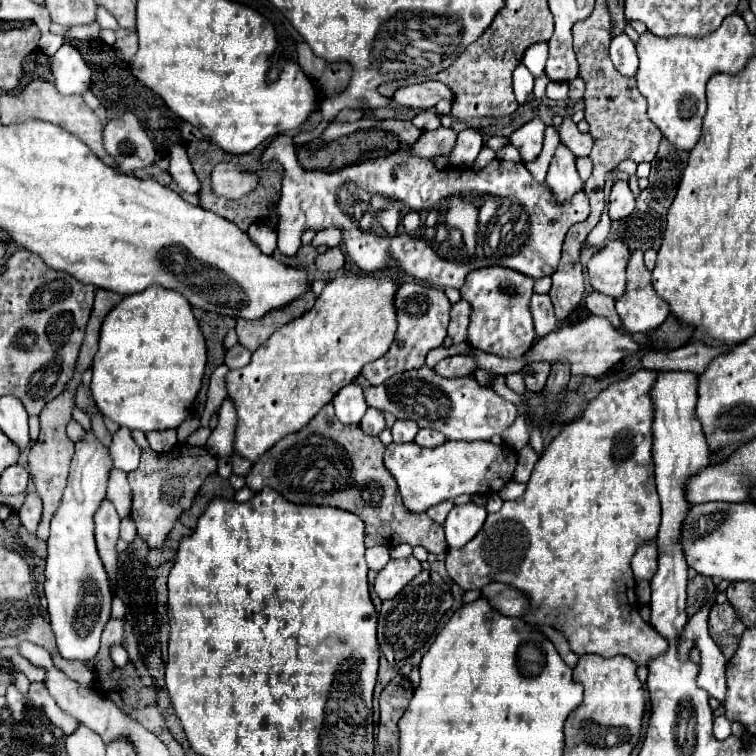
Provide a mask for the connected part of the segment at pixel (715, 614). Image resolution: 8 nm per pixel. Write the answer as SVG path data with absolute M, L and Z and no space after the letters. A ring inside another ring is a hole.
M724 602L724 604L714 604L710 610L710 634L714 638L714 642L718 644L718 648L722 650L724 658L730 660L736 654L736 646L740 644L740 636L744 634L744 624L740 622L740 618L736 616L734 608Z

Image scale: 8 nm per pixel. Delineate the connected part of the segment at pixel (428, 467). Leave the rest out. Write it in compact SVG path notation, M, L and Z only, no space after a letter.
M448 440L438 448L422 448L414 442L410 444L390 444L386 446L386 454L384 454L384 466L388 468L388 472L394 476L398 490L402 494L404 506L410 512L426 512L428 508L444 502L444 500L454 500L460 494L496 494L500 492L514 476L514 468L516 468L516 452L502 446L494 446L492 442L466 442L466 440Z

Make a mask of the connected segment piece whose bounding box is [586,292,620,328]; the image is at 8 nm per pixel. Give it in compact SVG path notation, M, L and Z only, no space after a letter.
M592 292L592 294L586 296L586 308L596 316L608 318L614 328L620 328L620 318L618 318L618 314L614 310L614 300L612 298L608 298L608 296L600 294L600 292Z

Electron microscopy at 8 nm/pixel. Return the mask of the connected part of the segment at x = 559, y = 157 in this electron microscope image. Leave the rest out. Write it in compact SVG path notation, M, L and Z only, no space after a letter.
M560 144L550 162L546 184L558 204L564 204L576 192L582 190L582 180L578 176L574 160L576 160L576 156L564 144Z

